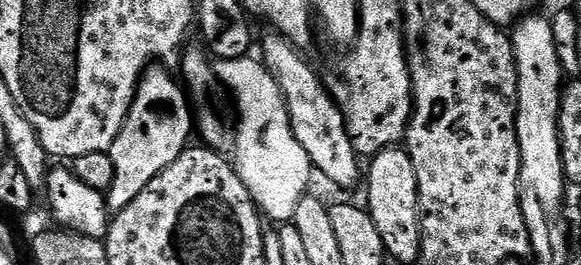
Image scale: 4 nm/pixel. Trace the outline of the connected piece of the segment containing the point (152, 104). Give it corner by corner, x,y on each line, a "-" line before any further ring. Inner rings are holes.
150,66
140,78
136,87
136,97
131,110
126,114
126,122
114,138
110,155
114,162
114,182
106,193
109,213
121,212
178,154
189,147
191,136
194,136
194,112
190,107
189,97
175,75
171,76
164,66

